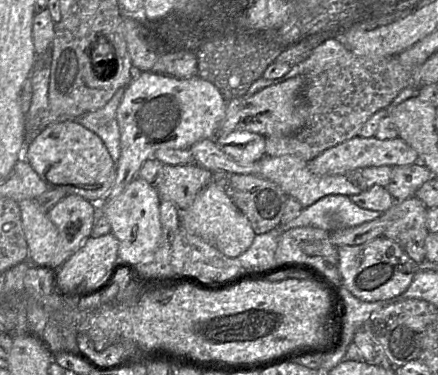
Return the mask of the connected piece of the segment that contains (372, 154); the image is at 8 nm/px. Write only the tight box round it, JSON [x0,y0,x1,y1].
[308,136,418,175]

